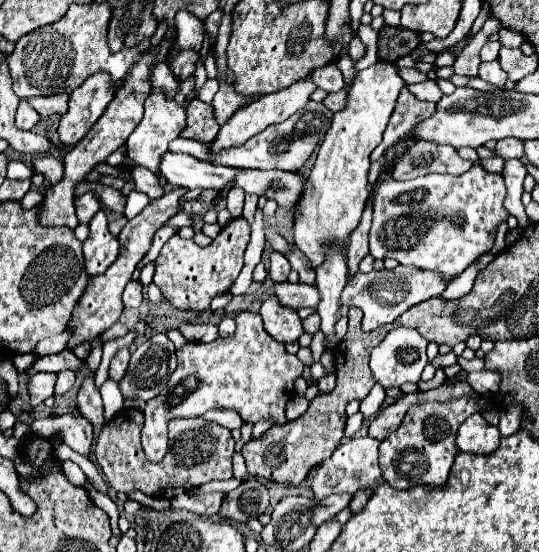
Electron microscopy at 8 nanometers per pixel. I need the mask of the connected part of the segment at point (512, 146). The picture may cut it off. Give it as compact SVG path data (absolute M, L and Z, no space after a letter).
M499 140L495 146L497 154L505 160L521 158L523 156L523 142L521 140Z

